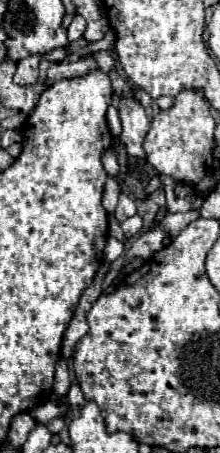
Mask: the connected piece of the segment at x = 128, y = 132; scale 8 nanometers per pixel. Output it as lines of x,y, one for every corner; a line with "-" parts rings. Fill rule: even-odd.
120,97
118,111
120,111
120,121
122,121
120,141
126,145
128,155
144,157
142,141
150,129
150,121
144,107
134,97

